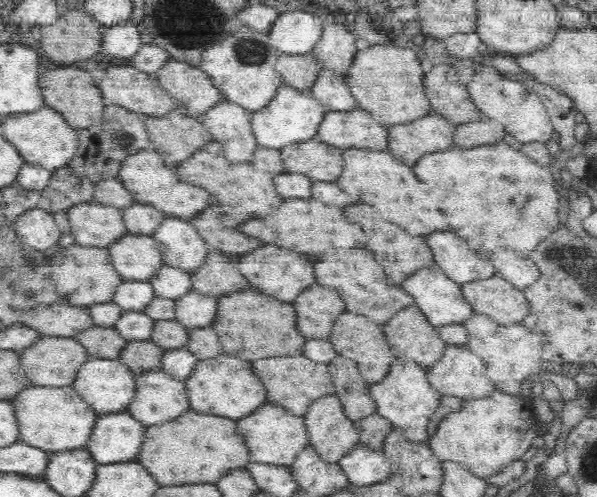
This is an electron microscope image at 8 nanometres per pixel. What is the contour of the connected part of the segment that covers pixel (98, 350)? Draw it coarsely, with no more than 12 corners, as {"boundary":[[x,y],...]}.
{"boundary":[[95,324],[74,338],[91,358],[117,359],[128,343]]}

